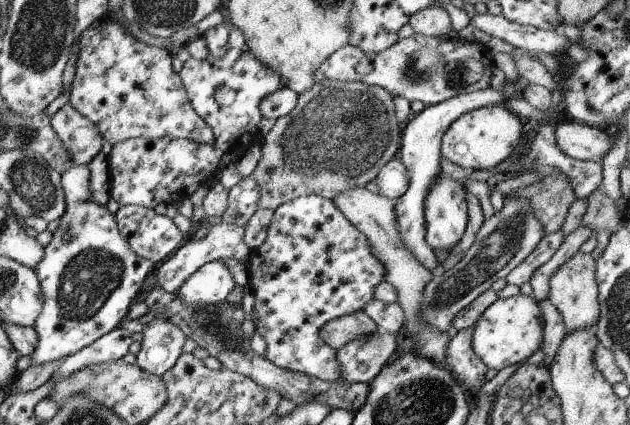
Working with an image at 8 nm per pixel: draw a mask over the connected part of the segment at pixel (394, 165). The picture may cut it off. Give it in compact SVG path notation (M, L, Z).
M398 156L392 157L374 177L373 183L378 186L379 194L393 202L406 192L409 178Z

